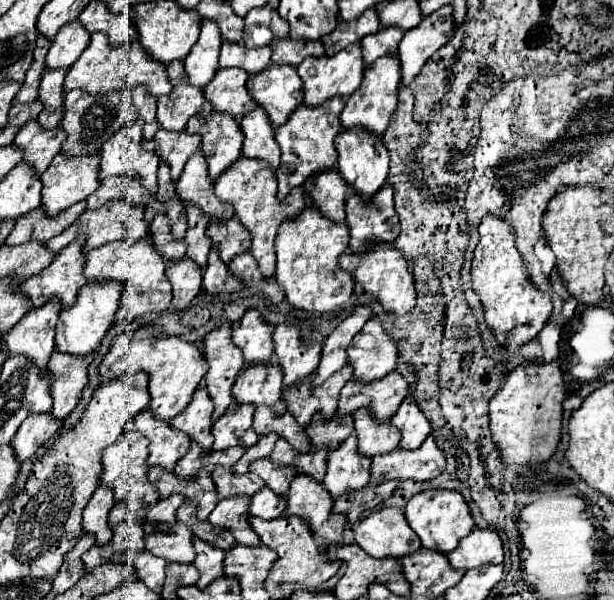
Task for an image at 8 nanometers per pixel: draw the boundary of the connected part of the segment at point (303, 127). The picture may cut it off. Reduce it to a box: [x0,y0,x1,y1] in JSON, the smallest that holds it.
[275,97,343,201]

